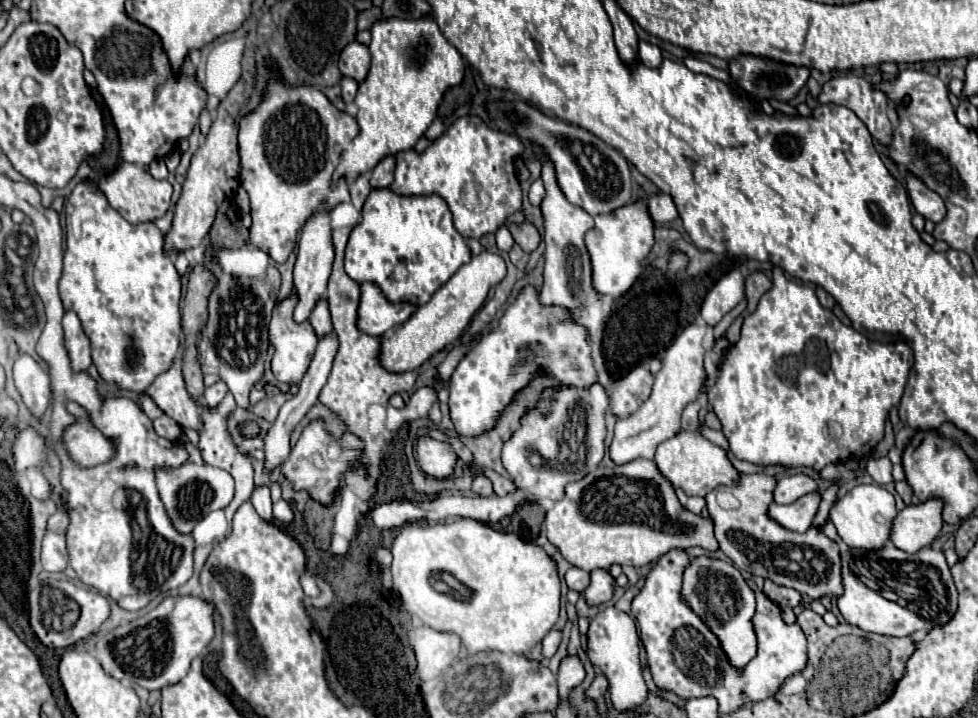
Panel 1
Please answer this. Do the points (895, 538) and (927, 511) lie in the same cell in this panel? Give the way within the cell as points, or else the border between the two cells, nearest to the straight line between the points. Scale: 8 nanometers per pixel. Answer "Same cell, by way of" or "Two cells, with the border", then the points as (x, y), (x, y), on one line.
Same cell, by way of (923, 526)

